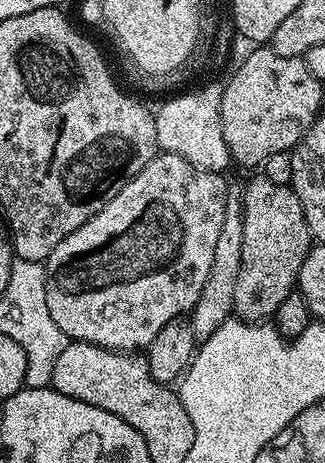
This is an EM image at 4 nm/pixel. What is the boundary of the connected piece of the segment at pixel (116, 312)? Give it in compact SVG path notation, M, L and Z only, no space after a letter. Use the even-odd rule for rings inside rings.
M158 151L153 160L147 162L147 166L143 166L143 170L139 170L139 174L135 174L135 178L131 178L131 182L127 182L127 186L123 186L123 190L119 190L119 194L115 194L115 198L111 198L111 202L107 202L107 206L103 206L103 210L99 210L99 214L95 214L86 224L79 226L79 230L69 232L67 238L63 238L63 242L59 242L59 246L55 246L55 250L51 250L51 254L43 262L47 310L51 310L51 318L55 318L55 326L59 326L59 330L63 330L63 334L73 342L82 340L88 344L99 344L103 348L137 352L148 349L155 334L159 334L159 330L163 330L163 326L167 326L167 322L178 319L182 314L192 313L195 302L199 302L199 296L203 294L207 274L211 274L211 262L215 262L215 246L225 217L225 197L227 195L225 178L220 172L203 170L199 166L187 162L187 158L179 158L179 154Z

